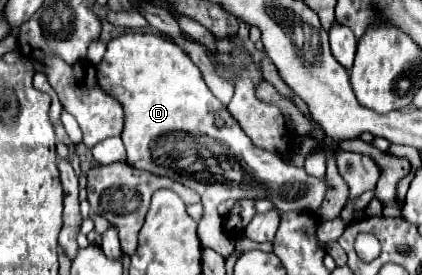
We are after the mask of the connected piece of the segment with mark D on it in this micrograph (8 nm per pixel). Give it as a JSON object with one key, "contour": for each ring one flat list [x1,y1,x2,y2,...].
{"contour":[[124,33,108,43,104,59,96,65,98,83,116,97,124,107,124,131,122,141,128,151,128,163,170,179,194,187,202,199,204,212,198,222,198,239,204,247,214,249,222,257,228,257,234,249,234,241,226,237,221,217,216,217,216,209,226,199,272,199,280,213,286,211,316,211,326,197,326,179,310,177,302,167,286,163,276,153,254,147,252,141,238,127,236,119,228,109,218,103,212,91,206,87,200,69,190,61,186,51,174,41,150,35,150,33]]}

